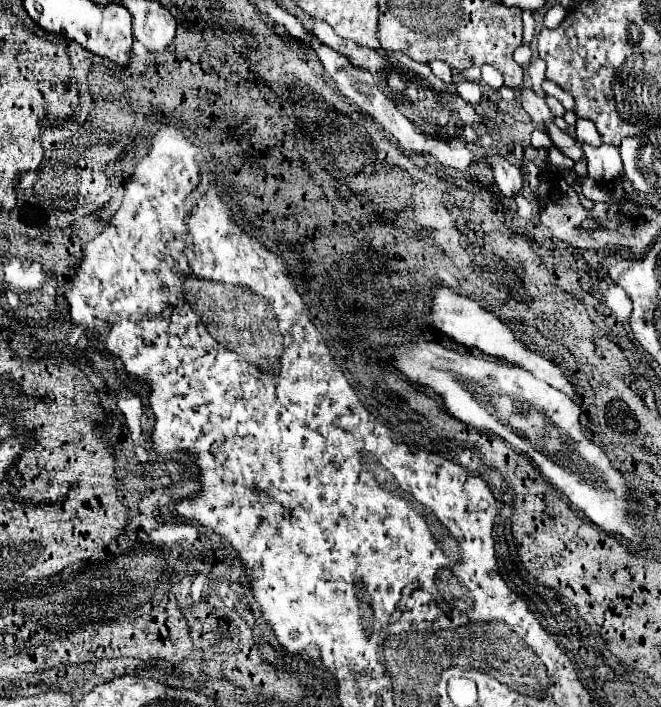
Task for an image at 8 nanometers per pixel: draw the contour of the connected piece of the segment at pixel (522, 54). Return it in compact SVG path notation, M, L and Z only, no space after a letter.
M521 43L517 49L515 49L513 53L514 60L521 65L521 67L525 67L527 63L530 63L532 58L532 52L525 43Z

